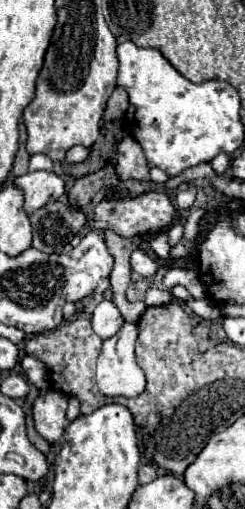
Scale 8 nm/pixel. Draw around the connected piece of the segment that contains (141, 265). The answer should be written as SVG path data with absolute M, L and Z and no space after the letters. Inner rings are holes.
M136 249L136 251L132 253L132 269L134 269L138 275L142 275L142 277L152 277L152 275L156 275L156 271L158 271L158 263L156 263L154 259L150 259L144 251Z

